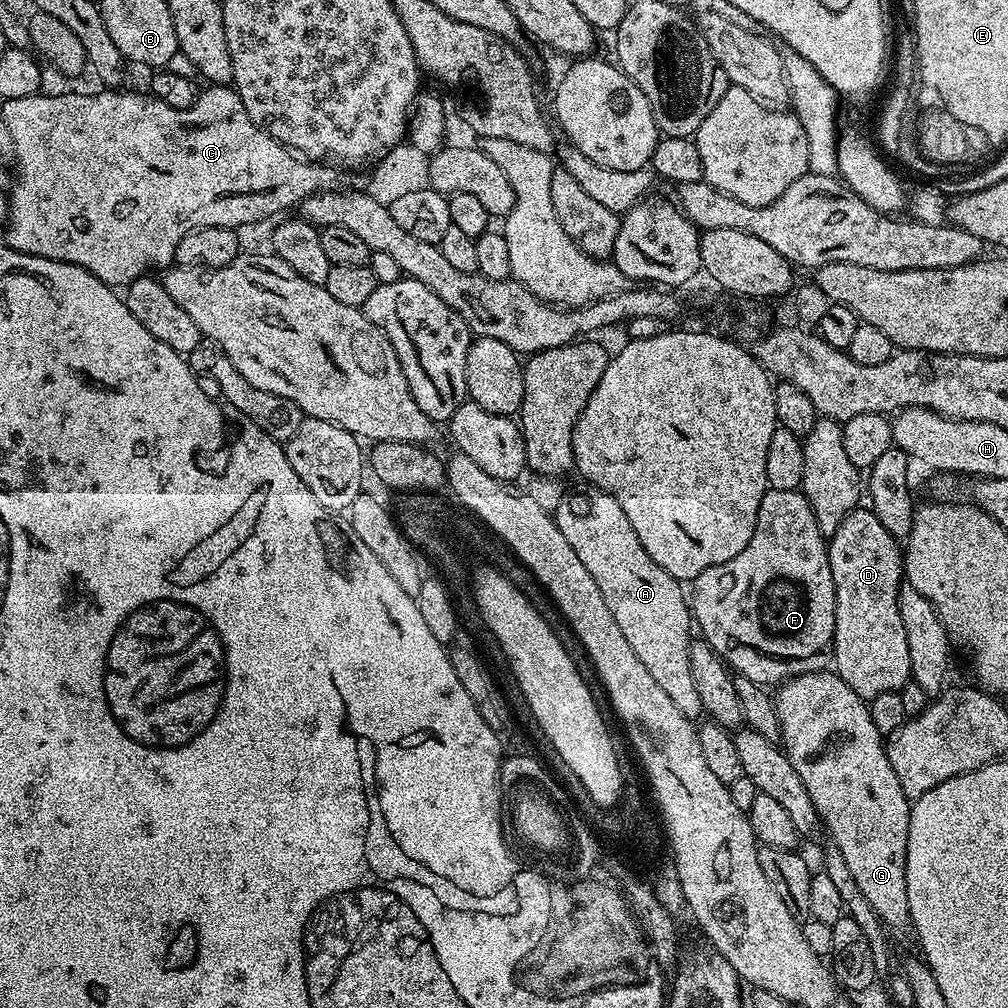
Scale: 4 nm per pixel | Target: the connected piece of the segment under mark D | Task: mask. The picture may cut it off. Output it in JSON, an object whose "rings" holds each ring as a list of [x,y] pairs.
{"rings":[[[864,506],[849,514],[827,545],[836,591],[834,671],[865,702],[878,694],[899,692],[912,679],[906,630],[902,627],[902,614],[898,614],[898,594],[904,580],[901,545]]]}

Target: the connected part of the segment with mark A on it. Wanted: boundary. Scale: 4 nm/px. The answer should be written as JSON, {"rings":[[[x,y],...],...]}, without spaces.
{"rings":[[[587,482],[579,483],[564,491],[562,502],[558,502],[554,513],[558,530],[562,530],[562,534],[566,534],[566,542],[570,542],[570,546],[574,546],[574,554],[578,554],[582,566],[586,566],[586,570],[590,570],[590,574],[594,577],[594,582],[598,582],[598,590],[602,590],[602,598],[606,598],[606,606],[610,606],[610,614],[614,614],[614,622],[618,622],[618,627],[622,629],[626,642],[630,642],[634,654],[638,654],[642,666],[646,666],[646,671],[653,676],[654,682],[658,682],[660,689],[669,696],[670,702],[674,702],[674,706],[678,706],[678,710],[682,710],[682,714],[686,714],[689,718],[699,717],[702,713],[702,701],[698,699],[698,690],[694,687],[694,677],[690,674],[690,644],[694,639],[694,620],[690,615],[690,604],[686,599],[685,589],[684,592],[680,589],[683,588],[681,581],[666,574],[666,570],[662,570],[662,566],[658,566],[658,562],[654,562],[650,558],[650,554],[646,554],[646,550],[642,550],[642,542],[638,542],[638,534],[634,534],[634,526],[630,526],[630,518],[626,518],[622,506],[618,506],[618,502],[614,502],[614,498],[610,498],[610,494],[606,494],[606,490],[596,488]]]}

